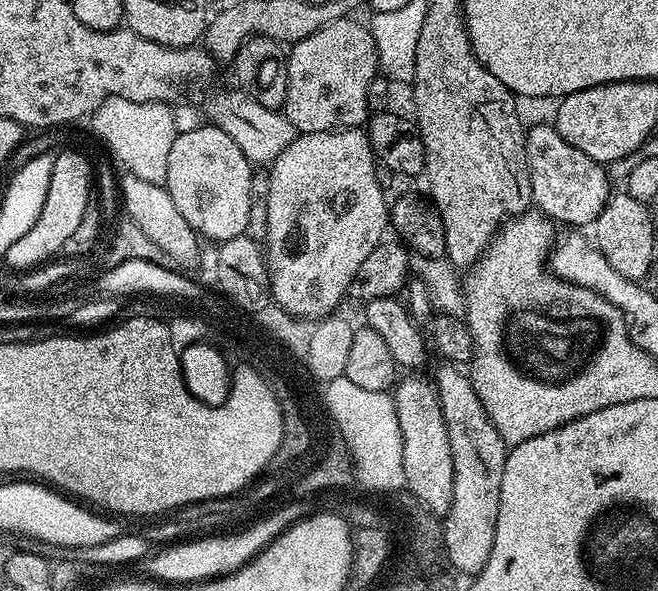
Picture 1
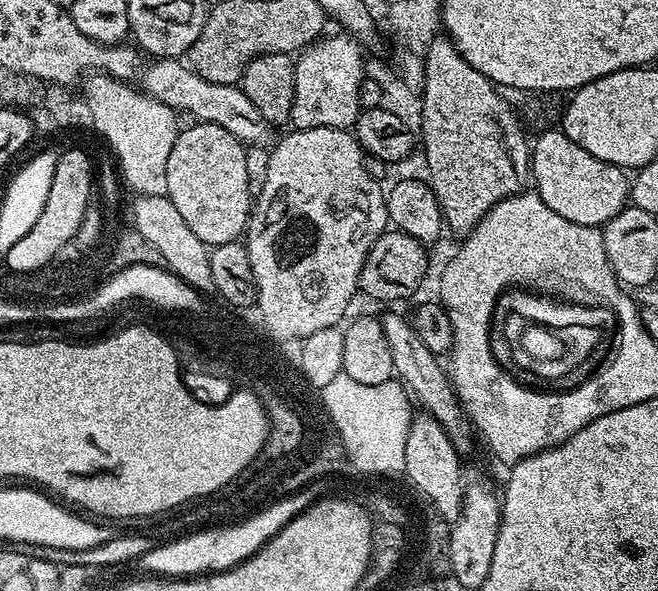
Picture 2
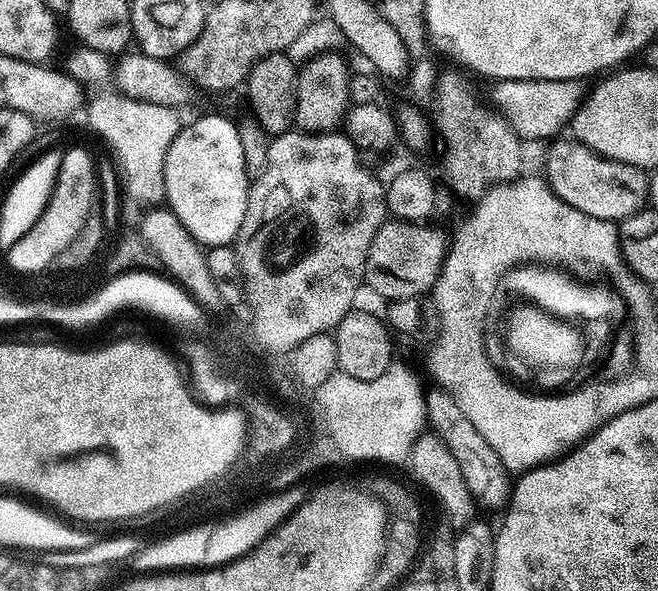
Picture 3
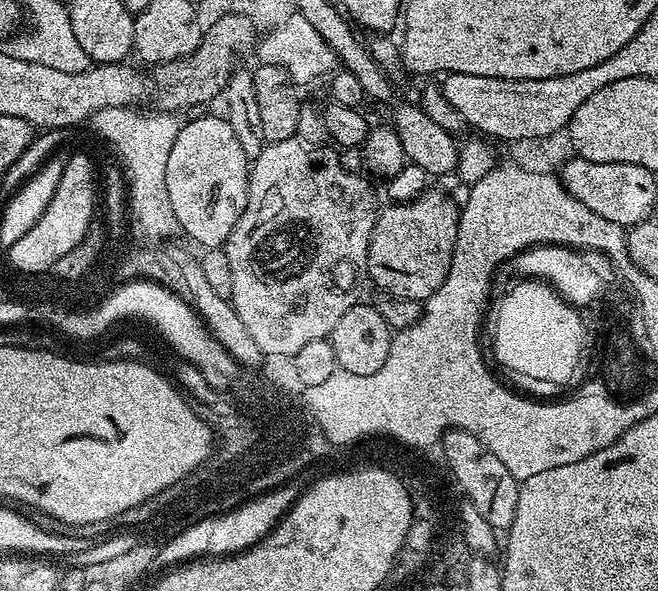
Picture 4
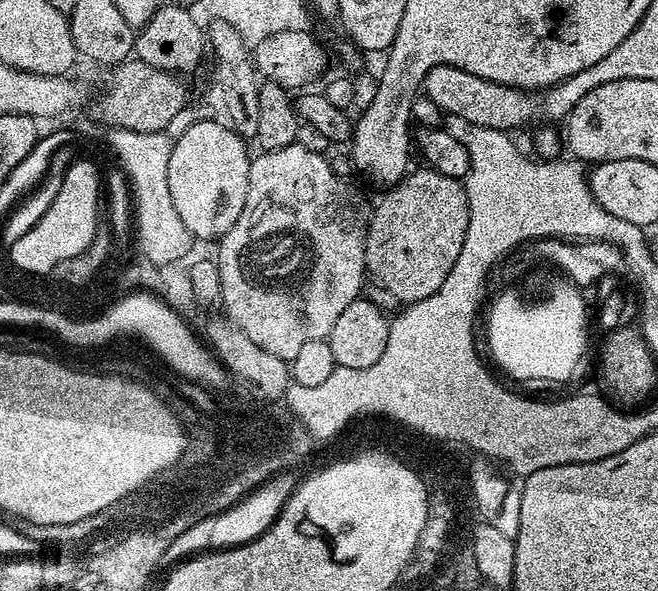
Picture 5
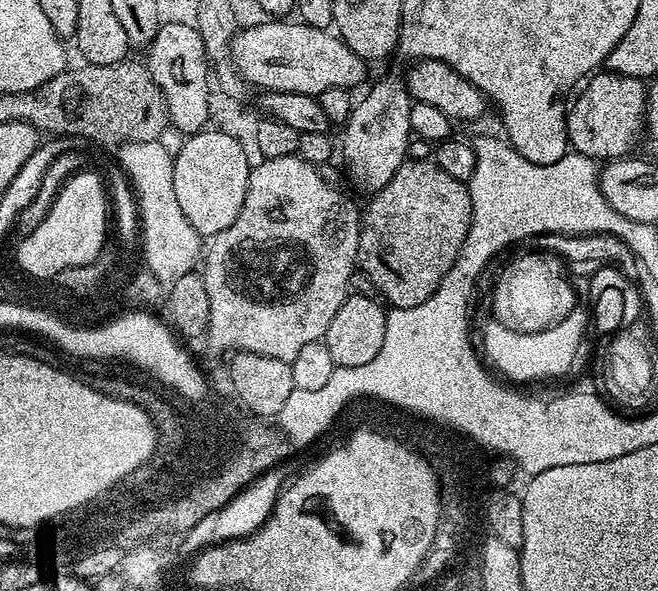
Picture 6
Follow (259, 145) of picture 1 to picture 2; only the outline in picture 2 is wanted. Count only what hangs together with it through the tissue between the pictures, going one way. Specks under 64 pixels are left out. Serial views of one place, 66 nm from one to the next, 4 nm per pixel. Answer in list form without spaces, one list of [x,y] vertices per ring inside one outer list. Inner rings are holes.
[[[156,58],[148,63],[152,64],[145,66],[144,73],[143,68],[139,73],[139,87],[146,95],[176,109],[177,113],[189,112],[193,121],[218,124],[241,142],[264,142],[267,138],[270,126],[262,118],[262,114],[254,110],[254,102],[246,98],[243,87],[206,82],[197,72],[193,72],[187,63],[176,58]]]

